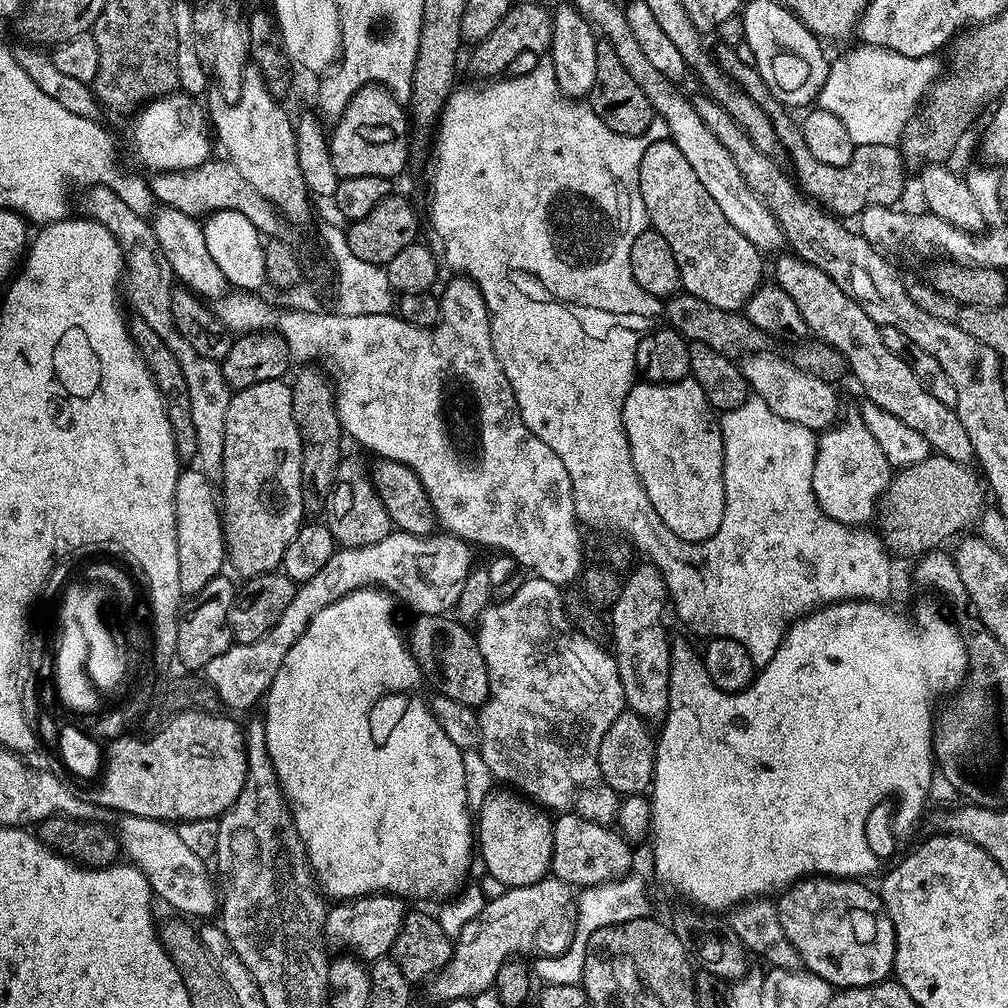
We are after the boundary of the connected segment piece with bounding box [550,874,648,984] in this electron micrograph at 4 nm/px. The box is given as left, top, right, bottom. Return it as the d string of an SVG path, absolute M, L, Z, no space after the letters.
M625 874L618 880L611 880L606 884L596 884L593 888L585 888L579 893L578 908L580 904L580 913L576 916L576 933L572 936L572 941L568 944L568 949L561 956L556 956L552 960L552 977L553 984L580 984L584 978L584 967L586 966L586 946L589 938L598 930L602 930L606 926L614 926L622 922L630 922L631 920L639 920L645 915L644 912L648 908L648 896L644 893L644 880L640 876L632 876L633 874Z

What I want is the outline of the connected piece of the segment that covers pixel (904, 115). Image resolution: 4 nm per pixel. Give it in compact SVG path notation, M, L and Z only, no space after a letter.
M861 43L845 56L831 61L828 66L828 77L818 97L819 107L830 110L846 126L846 131L854 143L858 144L895 144L899 145L910 118L915 116L916 109L927 97L931 87L941 75L942 67L935 55L922 58L906 58L894 50L879 48L873 44Z

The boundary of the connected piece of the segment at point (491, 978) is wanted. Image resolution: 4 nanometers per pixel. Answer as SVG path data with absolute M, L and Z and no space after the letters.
M549 874L530 886L505 887L501 896L485 903L484 909L462 928L452 945L452 956L446 966L432 977L428 992L437 1002L445 1000L472 1000L495 985L498 970L512 957L528 954L540 928L555 916L560 916L574 904L573 885Z

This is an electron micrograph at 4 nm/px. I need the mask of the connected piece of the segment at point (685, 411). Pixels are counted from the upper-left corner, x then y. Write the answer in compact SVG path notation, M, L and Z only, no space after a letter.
M691 378L679 380L676 384L633 383L632 389L626 394L626 402L622 410L622 422L628 444L632 448L634 470L638 470L638 478L642 482L646 494L654 506L654 510L658 510L658 518L662 518L662 522L666 522L666 526L670 526L670 530L674 534L678 534L680 540L699 542L710 538L716 533L718 526L722 526L722 514L724 513L724 436L720 432L717 413L709 404L700 383Z

